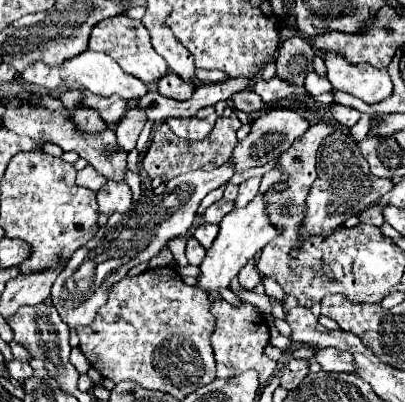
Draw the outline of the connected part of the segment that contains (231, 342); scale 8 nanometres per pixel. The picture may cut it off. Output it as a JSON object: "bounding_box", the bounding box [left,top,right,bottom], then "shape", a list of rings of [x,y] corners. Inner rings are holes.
{"bounding_box":[212,299,276,385],"shape":[[[224,299],[212,303],[212,313],[216,317],[216,331],[212,333],[212,349],[218,363],[218,377],[228,379],[246,369],[254,369],[258,371],[260,383],[264,385],[276,369],[276,363],[264,355],[264,347],[270,341],[270,327],[266,325],[264,317],[250,303],[234,307]]]}

